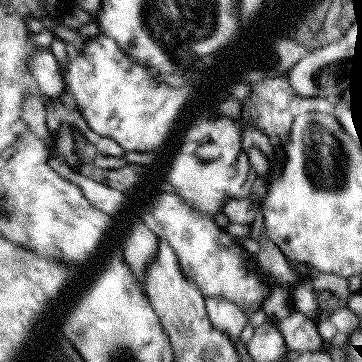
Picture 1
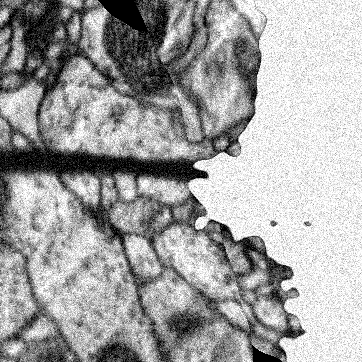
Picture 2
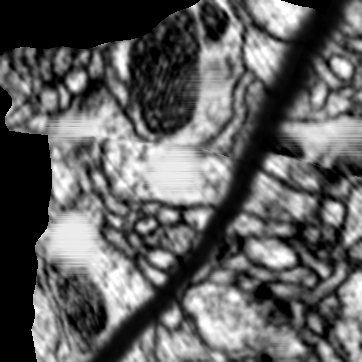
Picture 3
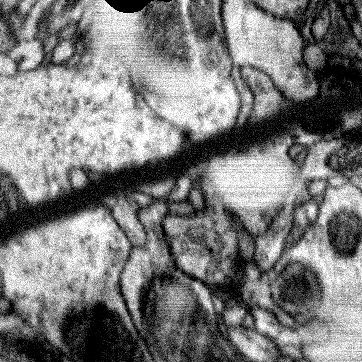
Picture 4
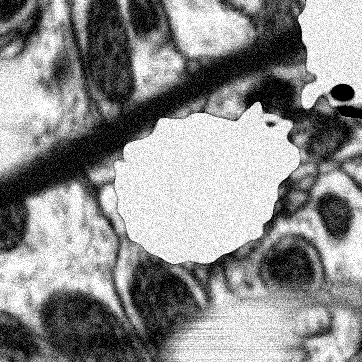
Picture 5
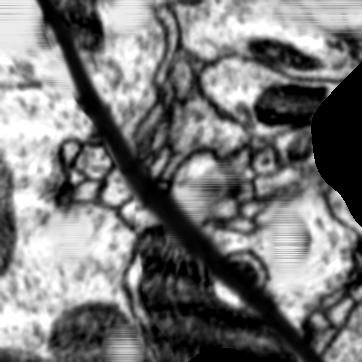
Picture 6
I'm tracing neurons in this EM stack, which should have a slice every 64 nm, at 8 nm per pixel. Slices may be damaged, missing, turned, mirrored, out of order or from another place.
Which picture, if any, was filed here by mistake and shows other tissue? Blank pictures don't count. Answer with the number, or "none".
none

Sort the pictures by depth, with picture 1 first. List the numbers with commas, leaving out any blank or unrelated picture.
1, 2, 3, 4, 5, 6

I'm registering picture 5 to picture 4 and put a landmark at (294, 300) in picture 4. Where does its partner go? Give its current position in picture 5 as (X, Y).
(291, 282)

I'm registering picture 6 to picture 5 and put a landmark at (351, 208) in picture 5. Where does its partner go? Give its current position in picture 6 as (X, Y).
(313, 230)

